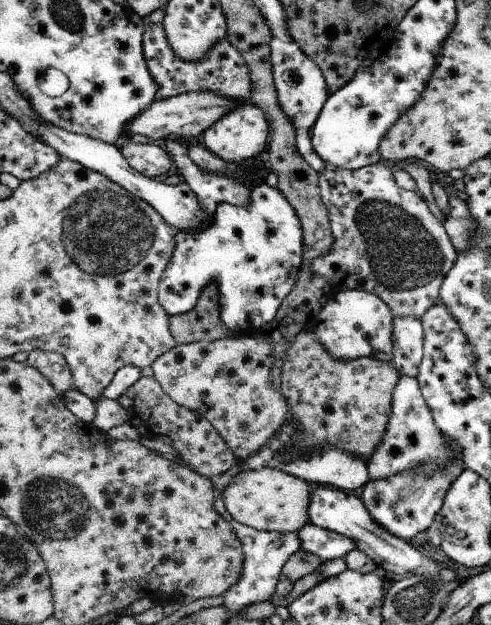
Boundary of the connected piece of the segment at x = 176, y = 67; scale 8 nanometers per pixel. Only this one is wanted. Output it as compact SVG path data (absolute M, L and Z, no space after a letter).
M148 16L143 17L143 54L146 60L146 67L150 72L150 77L156 83L156 95L154 101L170 99L171 97L182 95L188 92L214 91L216 95L232 97L237 101L249 101L252 93L252 79L250 71L242 54L236 49L228 39L218 41L208 53L206 59L198 59L194 63L182 61L170 51L166 33L162 22L150 23Z

